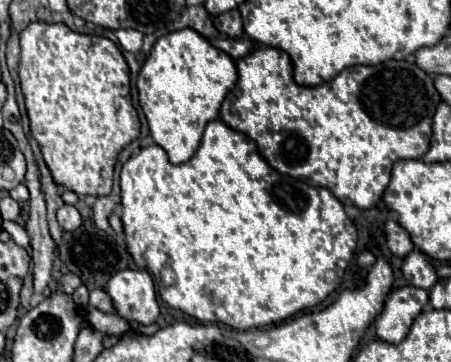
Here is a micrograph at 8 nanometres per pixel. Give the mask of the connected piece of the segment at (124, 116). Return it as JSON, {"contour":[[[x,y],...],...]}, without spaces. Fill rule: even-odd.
{"contour":[[[29,24],[21,32],[19,78],[31,120],[31,132],[43,150],[43,158],[53,174],[53,180],[75,194],[107,196],[113,186],[117,154],[133,142],[141,130],[141,120],[131,98],[129,66],[117,44],[105,36],[73,32],[65,24]]]}

